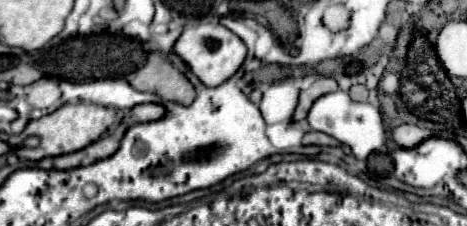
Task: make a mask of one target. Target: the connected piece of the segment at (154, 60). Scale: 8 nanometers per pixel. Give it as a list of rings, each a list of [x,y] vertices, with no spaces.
[[[157,50],[149,52],[145,64],[139,70],[127,74],[125,80],[139,92],[153,92],[163,100],[173,100],[183,106],[195,100],[195,88],[187,76]]]

